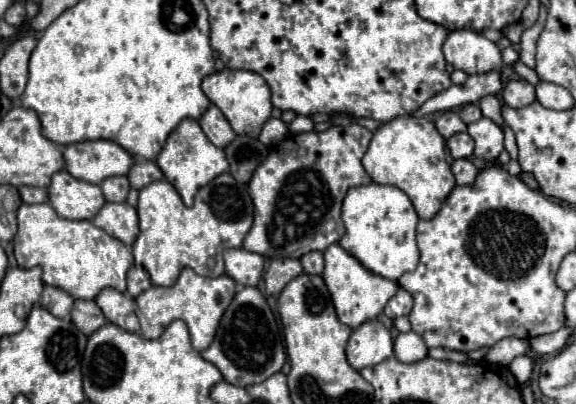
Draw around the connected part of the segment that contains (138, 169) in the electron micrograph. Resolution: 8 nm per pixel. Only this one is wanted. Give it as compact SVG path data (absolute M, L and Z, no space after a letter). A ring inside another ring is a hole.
M139 161L131 167L127 177L129 177L129 183L133 189L143 189L145 185L149 185L153 181L161 181L163 173L159 171L155 161Z

